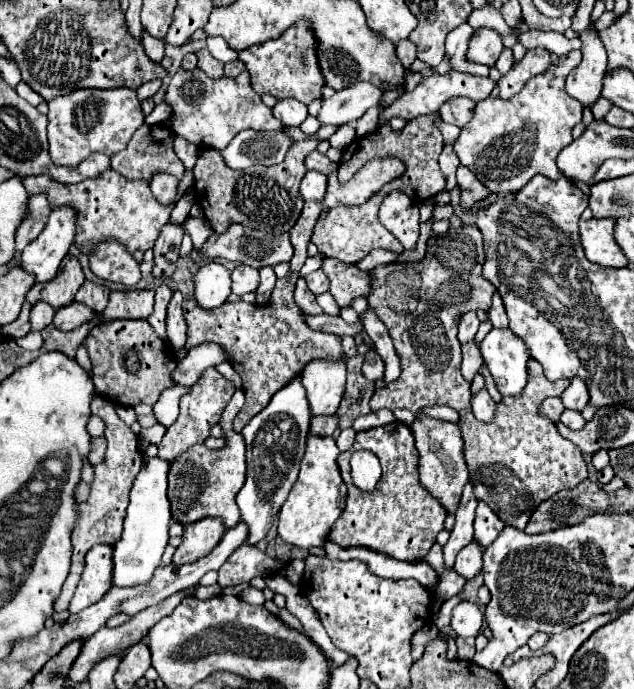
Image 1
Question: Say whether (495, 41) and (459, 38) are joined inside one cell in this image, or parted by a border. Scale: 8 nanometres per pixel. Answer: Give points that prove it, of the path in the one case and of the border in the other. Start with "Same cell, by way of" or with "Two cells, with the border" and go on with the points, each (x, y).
Two cells, with the border (475, 29), (475, 33), (474, 35), (472, 35), (471, 41), (469, 42), (468, 59), (472, 60), (474, 63), (479, 63), (490, 67)

